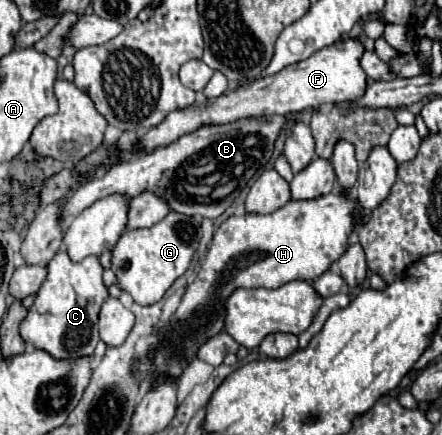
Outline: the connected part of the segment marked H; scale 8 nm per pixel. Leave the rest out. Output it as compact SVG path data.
M328 193L310 201L288 201L268 215L246 213L242 217L228 217L218 227L206 263L186 287L176 313L168 325L156 331L158 343L152 353L152 379L182 377L186 365L196 359L198 349L222 333L222 303L238 287L276 289L296 279L318 279L346 251L348 237L356 229L356 211L356 199L342 199L338 193Z

